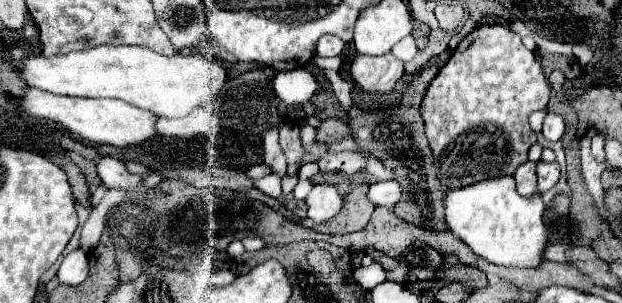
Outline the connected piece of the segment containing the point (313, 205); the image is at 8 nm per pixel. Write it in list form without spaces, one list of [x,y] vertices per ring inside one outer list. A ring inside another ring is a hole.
[[[317,184],[305,198],[307,204],[307,218],[313,220],[315,224],[329,222],[335,214],[341,210],[341,196],[335,186],[331,184]]]

